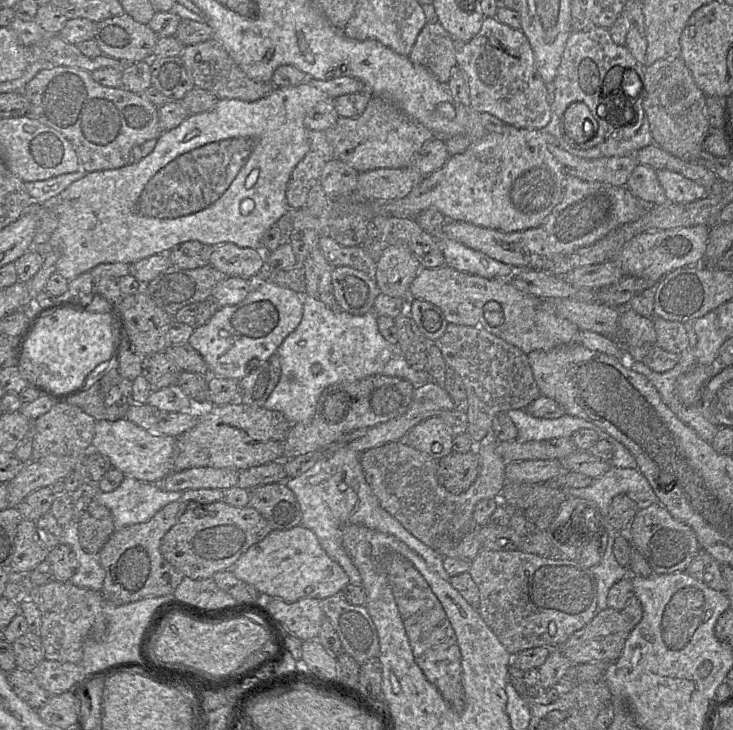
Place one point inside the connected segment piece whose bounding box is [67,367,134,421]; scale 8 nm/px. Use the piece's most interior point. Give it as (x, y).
(109, 399)

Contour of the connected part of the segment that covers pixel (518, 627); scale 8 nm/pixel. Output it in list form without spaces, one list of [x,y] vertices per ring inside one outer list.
[[[481,549],[468,572],[479,589],[478,612],[510,654],[532,647],[557,647],[597,613],[598,589],[593,573],[568,558],[553,559],[518,549]]]

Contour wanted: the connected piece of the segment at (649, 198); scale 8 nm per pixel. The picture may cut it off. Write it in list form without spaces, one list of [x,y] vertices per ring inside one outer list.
[[[637,164],[626,183],[626,188],[640,201],[650,206],[662,205],[667,201],[656,170],[650,166]]]

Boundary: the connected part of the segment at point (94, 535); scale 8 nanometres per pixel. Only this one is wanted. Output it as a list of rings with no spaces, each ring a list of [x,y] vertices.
[[[92,500],[78,520],[78,540],[81,549],[98,555],[115,531],[111,511]]]

